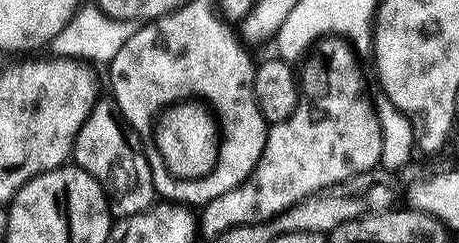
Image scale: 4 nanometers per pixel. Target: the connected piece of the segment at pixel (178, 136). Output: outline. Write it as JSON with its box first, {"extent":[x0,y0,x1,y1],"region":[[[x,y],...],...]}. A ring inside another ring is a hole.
{"extent":[152,96,225,182],"region":[[[189,96],[184,100],[172,102],[166,106],[155,119],[153,128],[152,145],[159,152],[161,166],[167,168],[166,177],[172,182],[182,182],[187,180],[203,180],[215,172],[217,165],[221,163],[221,149],[224,147],[225,118],[219,116],[219,112],[213,110],[210,102],[196,96]]]}

